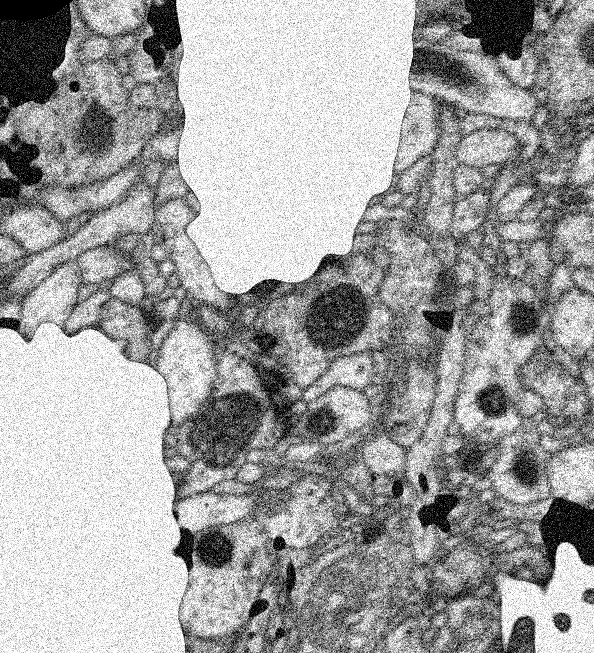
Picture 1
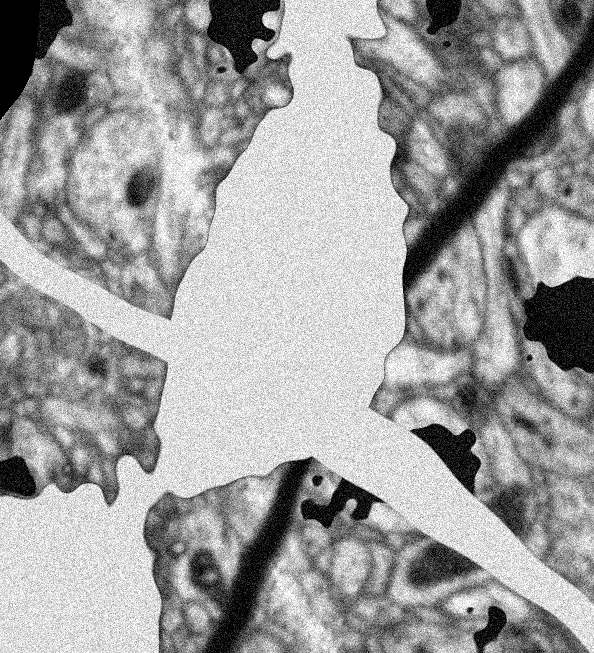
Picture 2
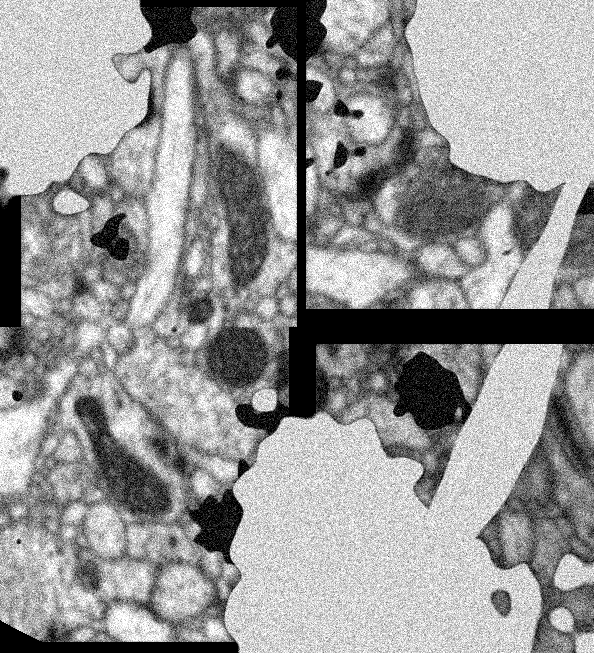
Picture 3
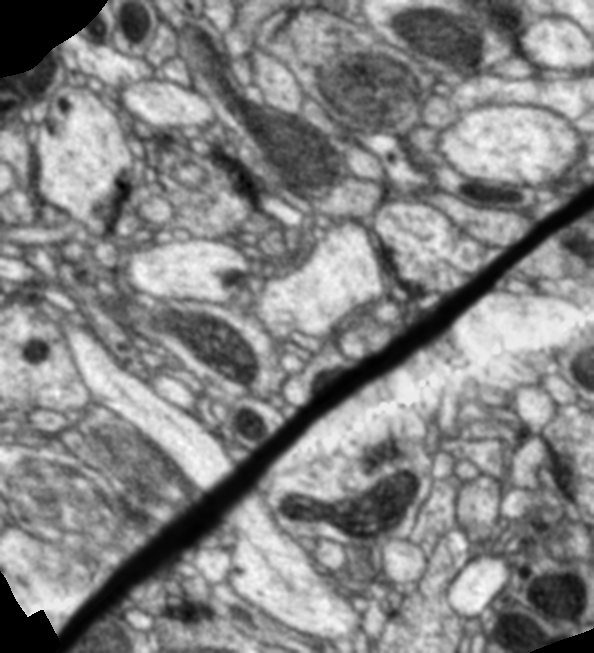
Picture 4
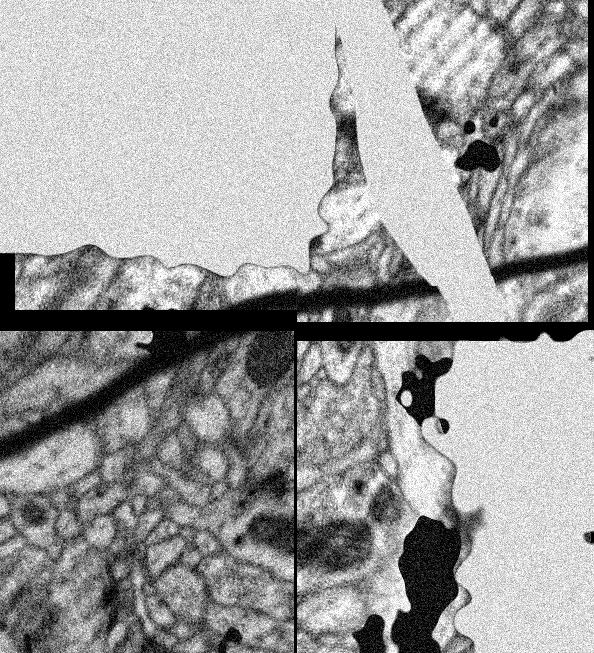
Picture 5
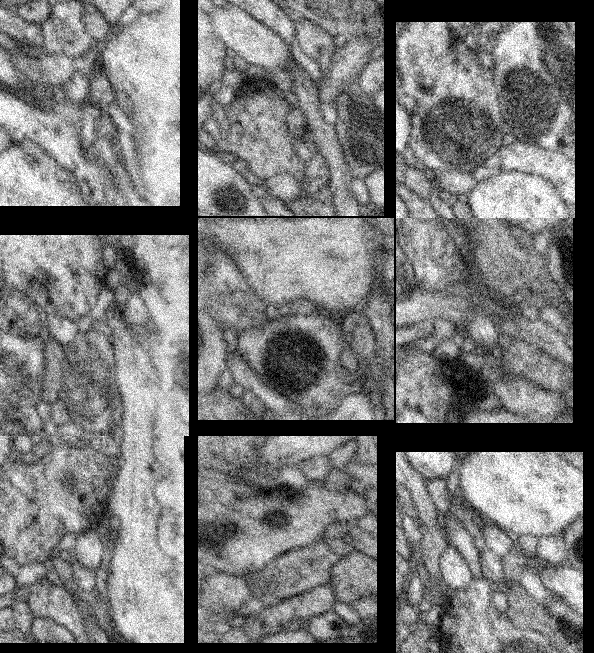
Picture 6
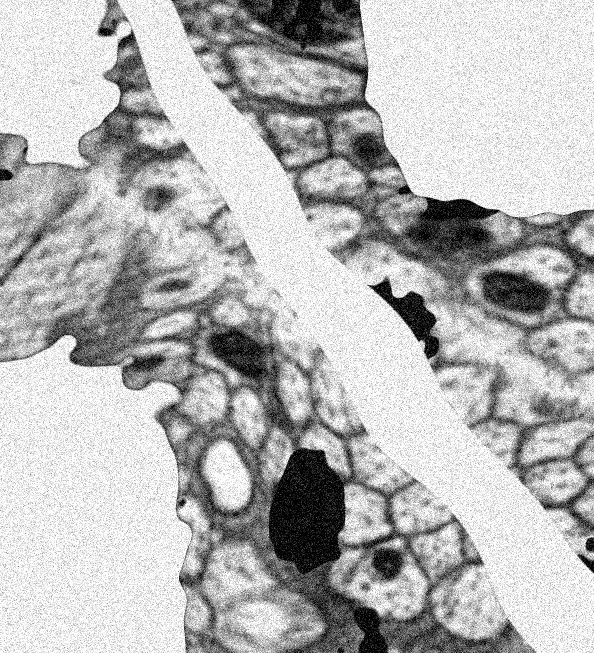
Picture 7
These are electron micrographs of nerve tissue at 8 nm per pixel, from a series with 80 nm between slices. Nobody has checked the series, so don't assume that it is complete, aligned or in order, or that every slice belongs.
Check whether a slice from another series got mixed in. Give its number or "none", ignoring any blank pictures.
7

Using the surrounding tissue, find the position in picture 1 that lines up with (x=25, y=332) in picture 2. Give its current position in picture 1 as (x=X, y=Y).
(x=351, y=620)

